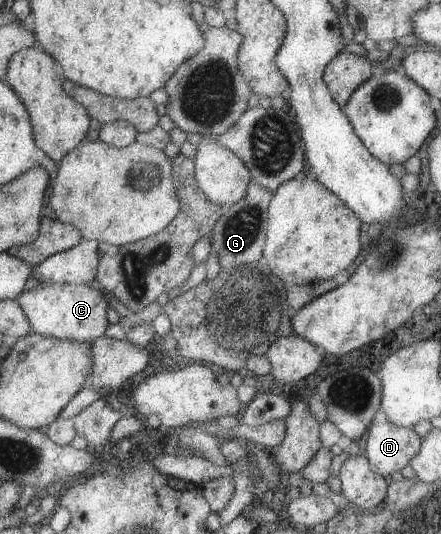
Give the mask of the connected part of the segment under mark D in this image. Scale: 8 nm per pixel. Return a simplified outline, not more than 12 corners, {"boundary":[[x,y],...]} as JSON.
{"boundary":[[371,423],[363,456],[396,477],[417,455],[412,428]]}

